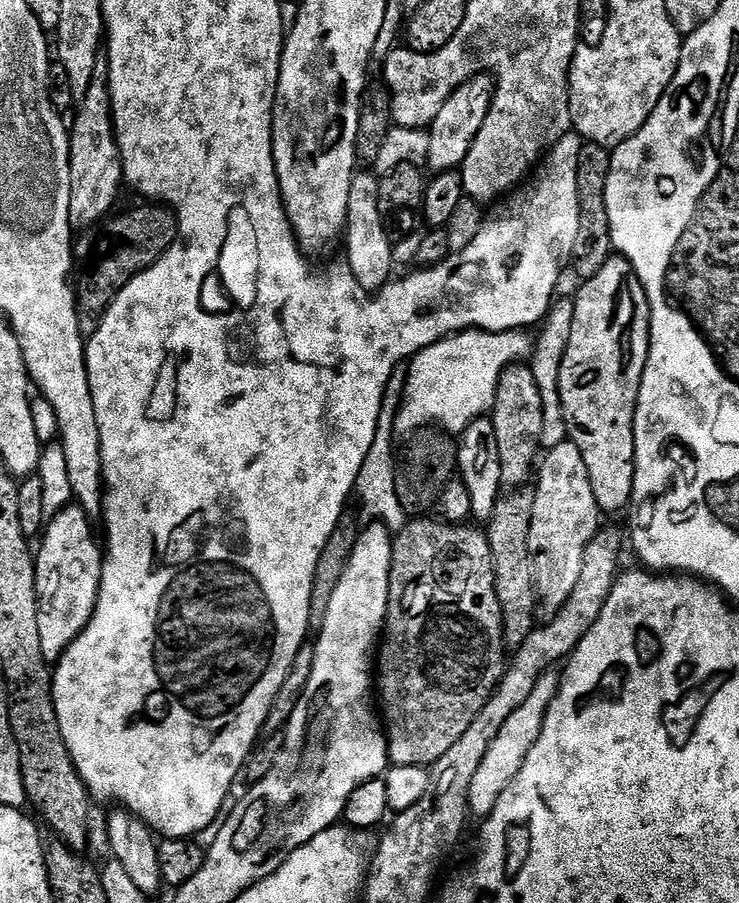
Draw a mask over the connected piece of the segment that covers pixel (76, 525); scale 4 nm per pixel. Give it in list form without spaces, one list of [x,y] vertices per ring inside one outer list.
[[[69,506],[47,521],[38,544],[36,593],[38,594],[38,639],[49,662],[59,662],[64,651],[86,630],[98,602],[104,557],[92,537],[93,521],[78,506]]]

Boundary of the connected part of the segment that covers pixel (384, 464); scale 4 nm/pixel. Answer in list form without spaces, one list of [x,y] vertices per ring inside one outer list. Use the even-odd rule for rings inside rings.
[[[398,367],[394,370],[394,374],[390,374],[390,382],[386,386],[386,394],[382,402],[382,414],[378,418],[378,430],[374,434],[374,446],[370,446],[370,454],[366,454],[366,462],[362,462],[362,470],[358,470],[354,489],[355,499],[360,499],[360,508],[369,516],[367,519],[377,524],[385,524],[390,530],[399,530],[406,523],[406,515],[395,490],[398,448],[393,443],[393,436],[396,412],[399,410],[401,400],[404,399],[404,387],[407,381],[407,367]]]

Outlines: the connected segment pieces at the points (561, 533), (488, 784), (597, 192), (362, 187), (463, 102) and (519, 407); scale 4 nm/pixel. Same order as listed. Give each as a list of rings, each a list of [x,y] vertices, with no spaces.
[[[569,439],[543,453],[535,484],[528,549],[536,575],[538,612],[541,617],[551,618],[564,608],[570,594],[574,594],[574,586],[578,586],[578,578],[582,578],[584,555],[588,543],[601,531],[602,513],[590,486],[590,474],[586,474],[582,450],[578,450],[578,446]]]
[[[549,670],[542,673],[536,680],[534,690],[530,690],[530,698],[506,718],[506,726],[498,730],[498,738],[490,746],[486,758],[482,758],[482,766],[478,766],[478,774],[474,774],[474,782],[470,782],[470,794],[468,795],[468,811],[473,817],[487,818],[498,802],[502,790],[514,782],[518,770],[522,770],[522,762],[526,762],[526,754],[538,742],[538,734],[542,730],[542,722],[546,718],[546,710],[550,702],[555,698],[560,689],[560,676],[555,671]]]
[[[585,143],[578,158],[578,239],[574,242],[574,250],[570,261],[576,267],[580,278],[598,274],[602,266],[606,266],[609,256],[613,255],[612,231],[610,218],[606,214],[606,178],[610,174],[612,152],[597,144]]]
[[[368,170],[353,175],[350,182],[350,202],[348,203],[347,222],[344,231],[344,243],[346,242],[348,248],[346,263],[351,267],[351,272],[358,280],[359,285],[373,294],[391,281],[394,274],[392,270],[396,268],[392,252],[393,241],[386,232],[380,211],[382,211],[380,180]]]
[[[477,74],[467,80],[461,88],[456,88],[450,98],[438,110],[430,125],[430,154],[427,167],[433,173],[451,172],[463,165],[467,156],[471,156],[476,147],[476,139],[492,109],[494,99],[494,80],[491,75]]]
[[[527,363],[511,364],[502,374],[502,378],[498,378],[498,390],[492,403],[490,419],[494,426],[494,434],[498,437],[498,462],[502,466],[502,485],[508,490],[523,489],[527,485],[524,483],[533,479],[534,469],[542,452],[542,396]]]

